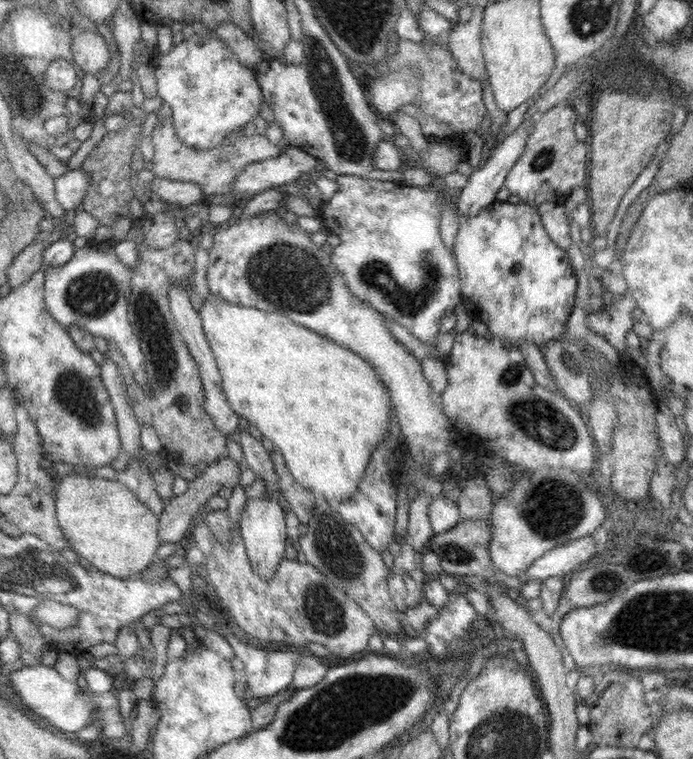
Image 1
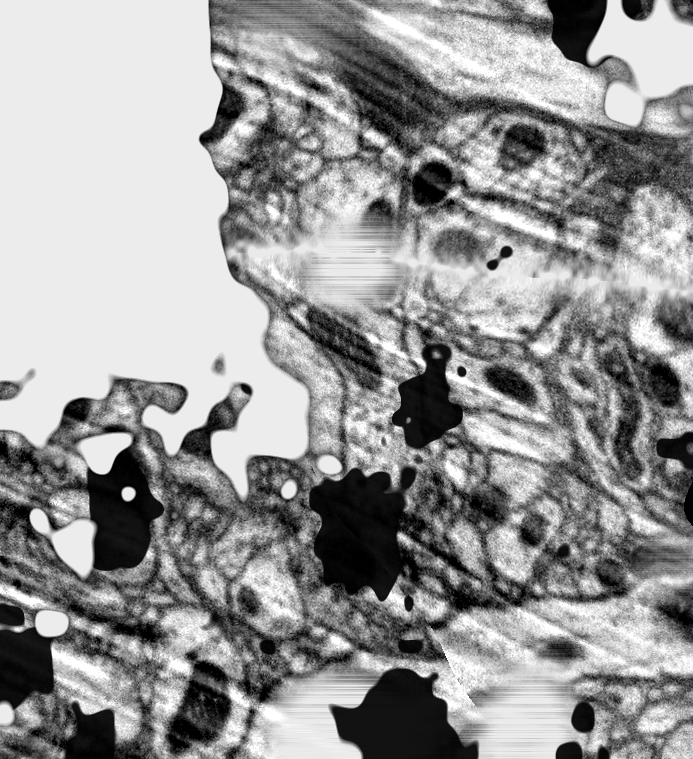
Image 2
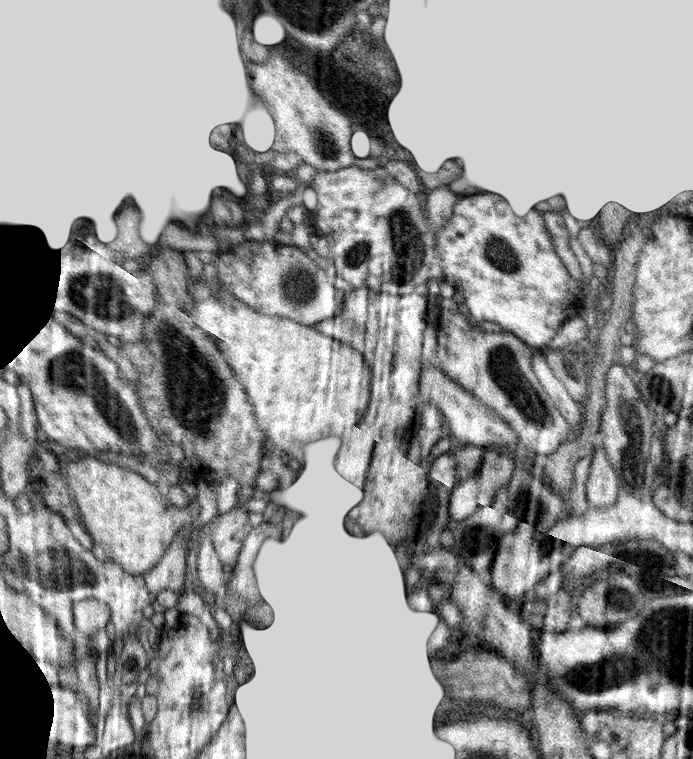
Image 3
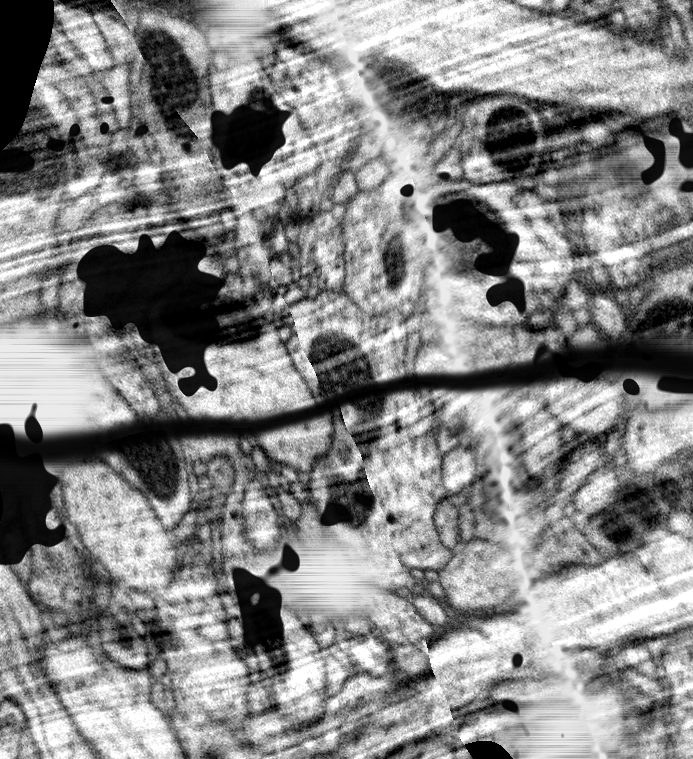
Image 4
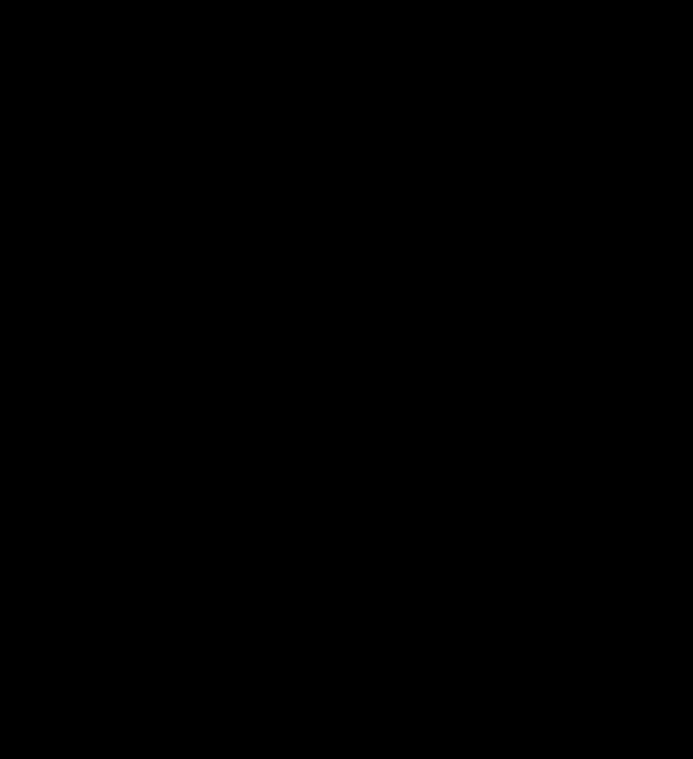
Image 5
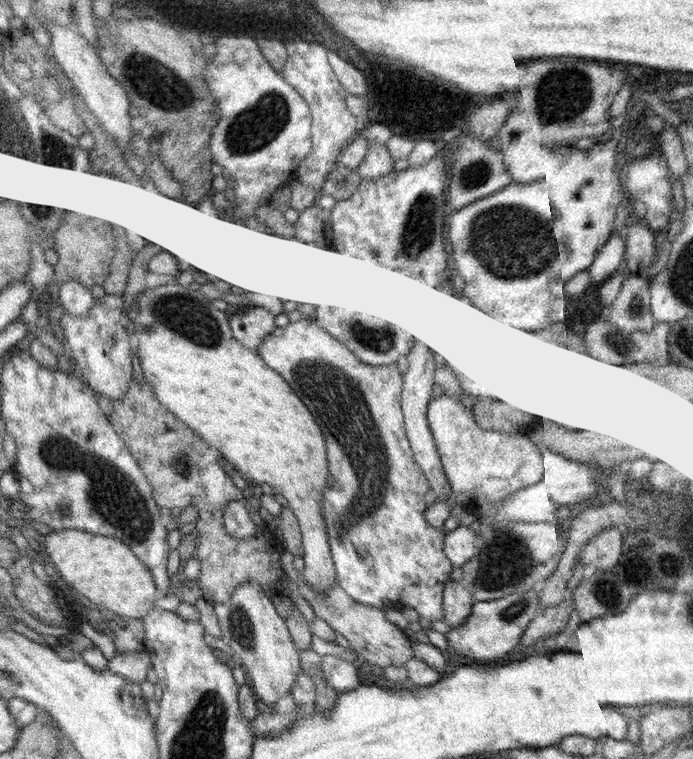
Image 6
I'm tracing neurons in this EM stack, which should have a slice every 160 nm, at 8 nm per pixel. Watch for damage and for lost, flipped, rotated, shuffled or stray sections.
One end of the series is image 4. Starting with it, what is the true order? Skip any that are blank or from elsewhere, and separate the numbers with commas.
4, 6, 2, 3, 1

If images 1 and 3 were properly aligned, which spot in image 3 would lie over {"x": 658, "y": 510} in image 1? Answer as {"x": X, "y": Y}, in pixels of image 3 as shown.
{"x": 630, "y": 507}

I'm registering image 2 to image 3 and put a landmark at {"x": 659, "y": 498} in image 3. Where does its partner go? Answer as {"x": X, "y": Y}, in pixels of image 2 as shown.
{"x": 666, "y": 500}

